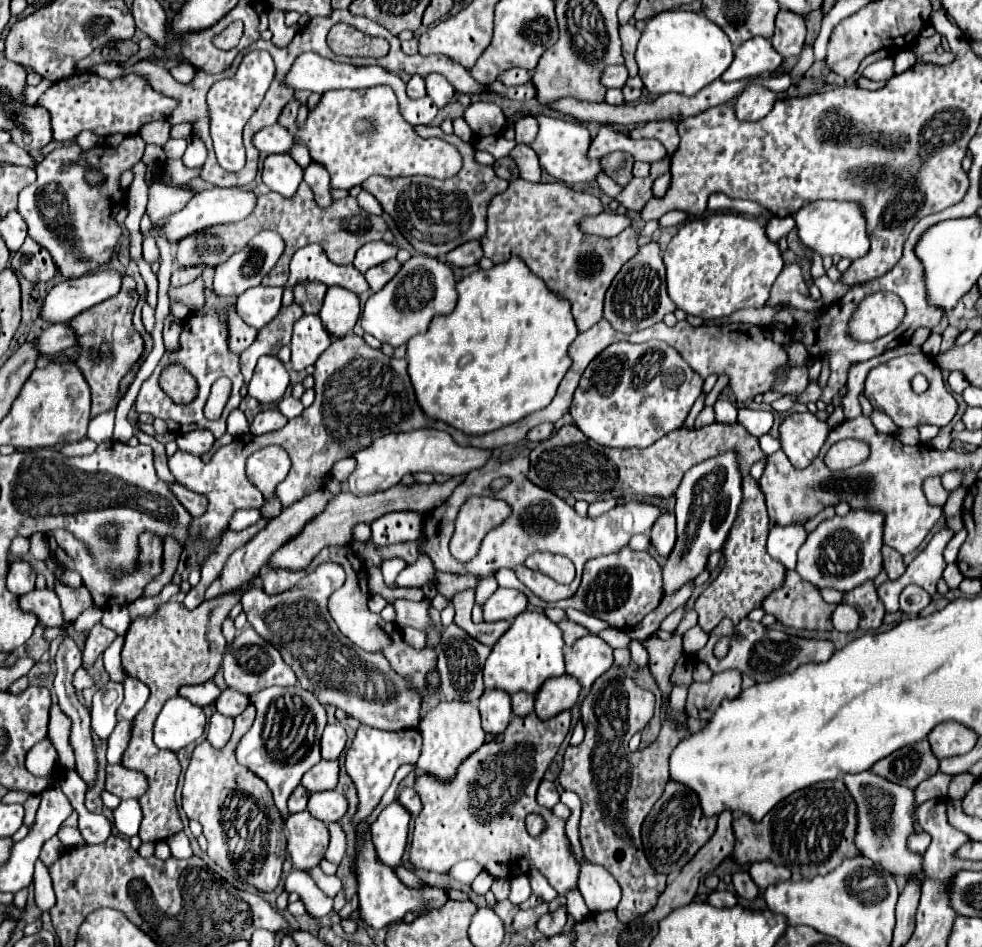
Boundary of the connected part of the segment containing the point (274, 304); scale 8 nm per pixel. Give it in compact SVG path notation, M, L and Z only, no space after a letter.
M255 286L239 296L237 312L249 326L259 330L277 316L281 308L281 294L283 288Z

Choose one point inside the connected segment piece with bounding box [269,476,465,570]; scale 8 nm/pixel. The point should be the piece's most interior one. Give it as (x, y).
(335, 526)

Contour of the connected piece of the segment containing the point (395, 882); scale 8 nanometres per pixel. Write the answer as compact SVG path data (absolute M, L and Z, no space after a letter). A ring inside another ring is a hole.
M367 828L365 836L363 836L363 844L359 846L359 850L355 850L353 860L351 860L351 874L357 880L357 896L359 896L359 914L361 918L375 930L387 928L389 924L393 924L395 920L403 920L407 912L413 912L417 916L421 914L429 914L437 908L441 908L443 904L449 902L447 896L447 888L435 886L435 884L423 884L421 888L409 888L405 886L393 868L389 868L387 864L383 864L375 852L375 846L371 842L371 830Z

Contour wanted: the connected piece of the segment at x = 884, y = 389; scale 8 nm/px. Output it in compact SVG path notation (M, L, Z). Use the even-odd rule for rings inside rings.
M921 352L919 354L905 354L905 356L899 356L895 360L881 364L879 368L873 368L865 380L865 396L869 398L869 402L875 410L891 416L891 420L899 428L913 428L913 426L921 426L921 424L935 424L941 428L941 426L947 426L953 420L953 416L957 414L957 400L945 388L939 366L935 366ZM915 374L923 374L929 380L927 392L915 394L911 390L911 378Z

